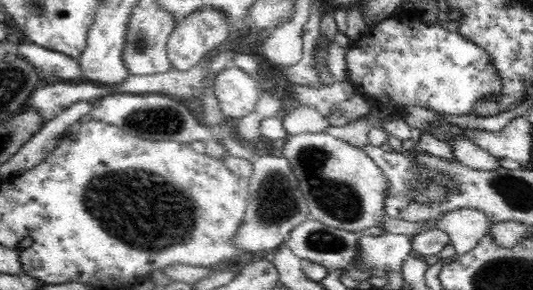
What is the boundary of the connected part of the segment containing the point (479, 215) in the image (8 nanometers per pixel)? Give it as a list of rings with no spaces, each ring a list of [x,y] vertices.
[[[470,208],[454,210],[442,217],[430,218],[423,222],[426,227],[446,231],[456,255],[470,252],[480,239],[489,233],[492,224],[482,211]]]

